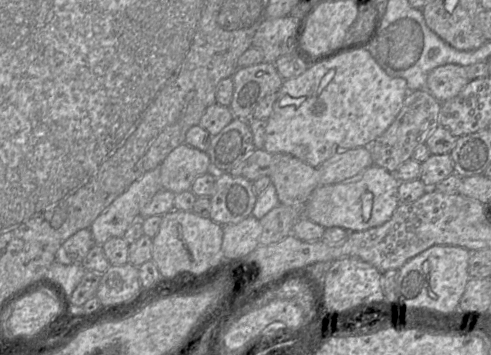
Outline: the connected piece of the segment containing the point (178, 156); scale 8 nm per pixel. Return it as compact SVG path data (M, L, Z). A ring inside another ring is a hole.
M181 144L160 165L161 188L174 194L191 190L194 181L208 172L210 163L207 152Z

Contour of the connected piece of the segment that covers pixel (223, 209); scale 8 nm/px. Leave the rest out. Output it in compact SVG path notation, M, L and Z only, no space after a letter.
M220 173L216 182L215 192L210 197L210 218L221 226L239 223L252 215L256 201L257 196L251 181L244 177L232 176L229 173Z

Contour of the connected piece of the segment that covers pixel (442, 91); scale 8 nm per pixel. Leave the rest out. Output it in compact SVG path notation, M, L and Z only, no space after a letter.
M447 64L436 67L428 74L425 88L437 101L444 103L456 96L468 83L465 66Z

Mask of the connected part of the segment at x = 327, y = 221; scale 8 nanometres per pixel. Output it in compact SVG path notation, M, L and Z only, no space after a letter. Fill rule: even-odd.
M371 165L349 181L319 185L310 195L305 216L322 227L341 227L349 232L359 232L386 223L399 204L400 181L394 173L377 165Z

